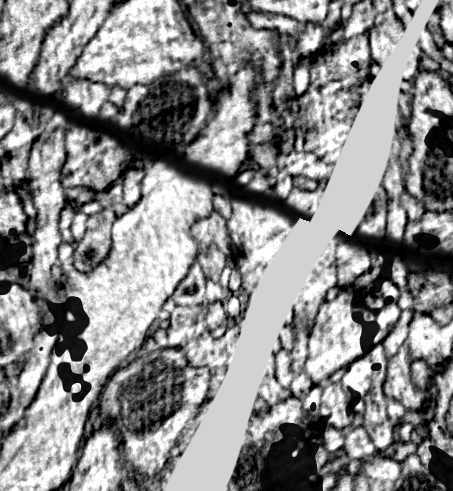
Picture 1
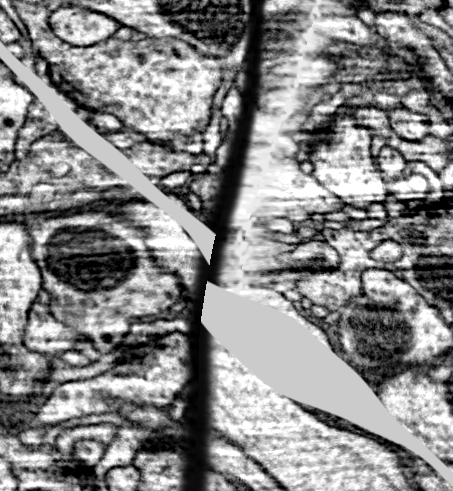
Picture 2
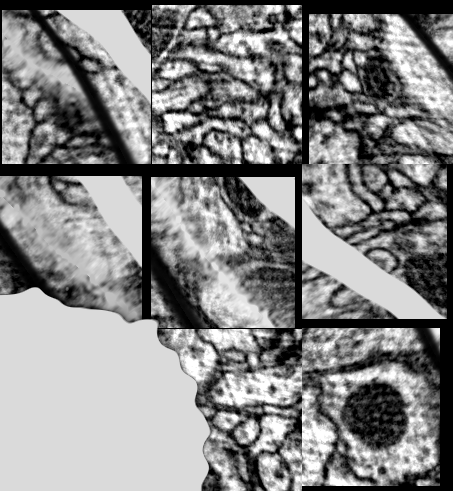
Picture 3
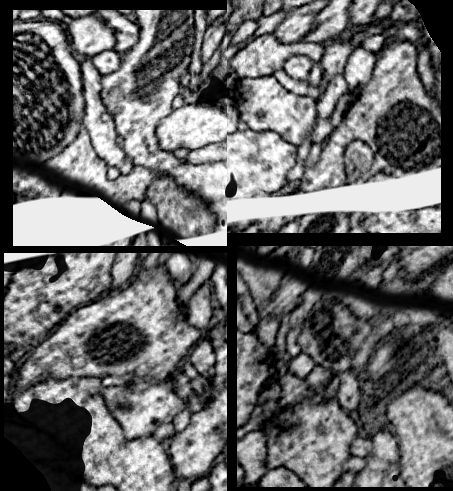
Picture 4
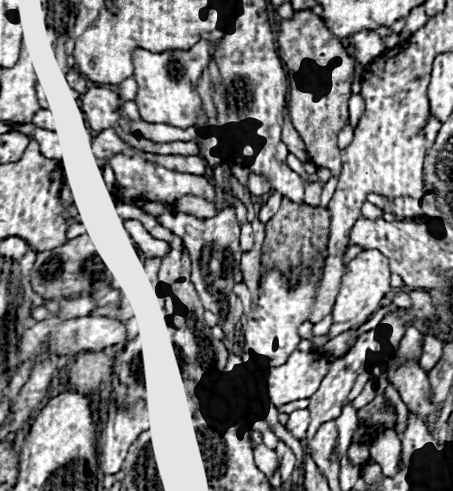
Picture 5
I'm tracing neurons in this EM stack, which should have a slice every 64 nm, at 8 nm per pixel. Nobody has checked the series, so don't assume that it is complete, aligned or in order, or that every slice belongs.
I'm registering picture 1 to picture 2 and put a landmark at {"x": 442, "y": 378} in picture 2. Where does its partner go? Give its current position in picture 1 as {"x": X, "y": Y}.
{"x": 124, "y": 475}

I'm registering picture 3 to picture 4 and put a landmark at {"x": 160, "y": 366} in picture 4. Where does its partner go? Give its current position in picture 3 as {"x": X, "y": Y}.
{"x": 389, "y": 464}

